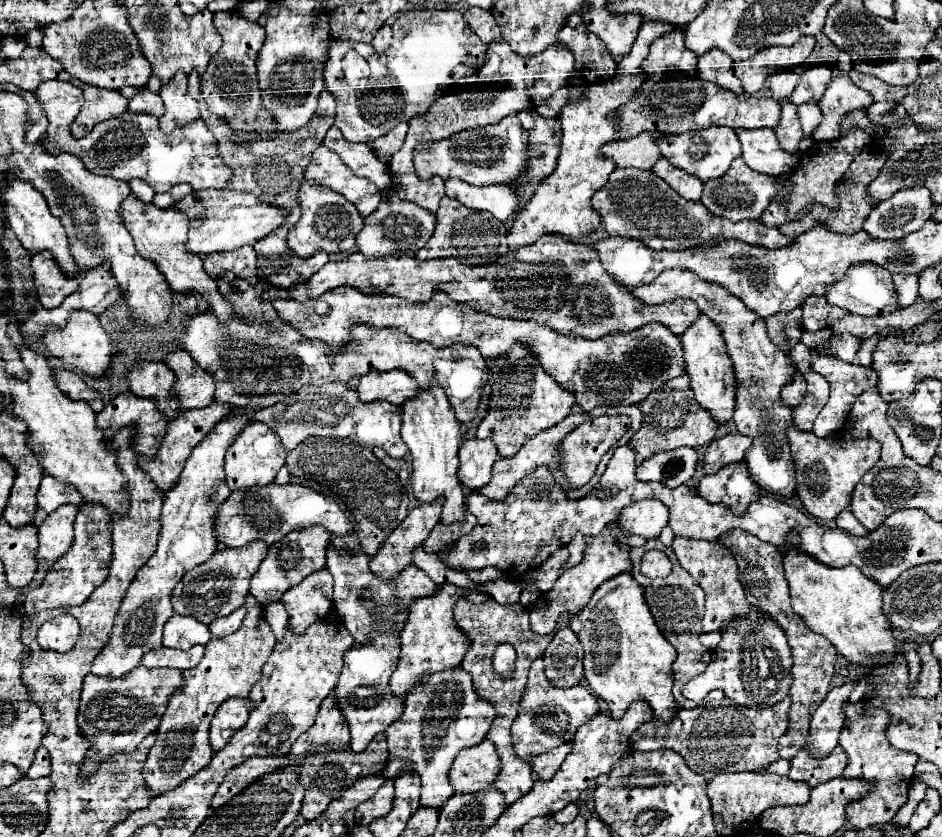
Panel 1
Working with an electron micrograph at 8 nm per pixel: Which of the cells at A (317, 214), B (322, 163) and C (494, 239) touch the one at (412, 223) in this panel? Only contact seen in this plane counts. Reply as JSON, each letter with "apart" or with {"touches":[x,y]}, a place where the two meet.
{"A":{"touches":[358,233]},"B":{"touches":[377,206]},"C":{"touches":[431,236]}}

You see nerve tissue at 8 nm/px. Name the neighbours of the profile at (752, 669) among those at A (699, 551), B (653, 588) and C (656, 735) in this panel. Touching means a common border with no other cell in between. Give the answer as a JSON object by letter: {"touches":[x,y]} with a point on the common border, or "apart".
{"A":{"touches":[736,616]},"B":{"touches":[701,672]},"C":{"touches":[758,708]}}

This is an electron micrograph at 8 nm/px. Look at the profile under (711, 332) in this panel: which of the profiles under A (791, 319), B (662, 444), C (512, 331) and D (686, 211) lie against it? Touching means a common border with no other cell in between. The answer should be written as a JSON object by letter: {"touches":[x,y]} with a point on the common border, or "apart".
{"A":"apart","B":{"touches":[708,412]},"C":{"touches":[683,354]},"D":"apart"}

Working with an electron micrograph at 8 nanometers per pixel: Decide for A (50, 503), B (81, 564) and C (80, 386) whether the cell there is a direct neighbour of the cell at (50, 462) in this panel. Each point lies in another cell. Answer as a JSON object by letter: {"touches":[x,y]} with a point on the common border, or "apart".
{"A":{"touches":[66,484]},"B":{"touches":[99,505]},"C":{"touches":[71,398]}}

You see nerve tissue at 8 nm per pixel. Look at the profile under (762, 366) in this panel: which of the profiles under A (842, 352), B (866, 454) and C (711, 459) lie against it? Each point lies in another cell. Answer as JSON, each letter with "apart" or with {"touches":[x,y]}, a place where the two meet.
{"A":"apart","B":{"touches":[792,459]},"C":{"touches":[750,440]}}

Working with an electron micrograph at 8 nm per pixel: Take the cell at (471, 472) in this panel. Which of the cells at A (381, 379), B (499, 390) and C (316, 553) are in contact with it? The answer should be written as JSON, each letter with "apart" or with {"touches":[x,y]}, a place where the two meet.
{"A":"apart","B":{"touches":[492,442]},"C":"apart"}

